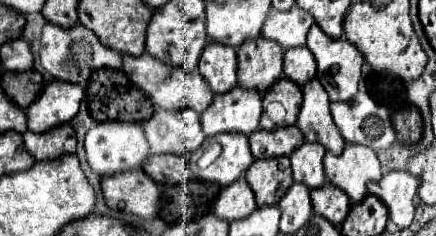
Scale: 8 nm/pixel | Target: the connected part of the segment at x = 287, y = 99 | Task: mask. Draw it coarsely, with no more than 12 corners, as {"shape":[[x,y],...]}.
{"shape":[[287,76],[265,90],[263,102],[279,100],[285,110],[285,122],[297,122],[301,88]]}

